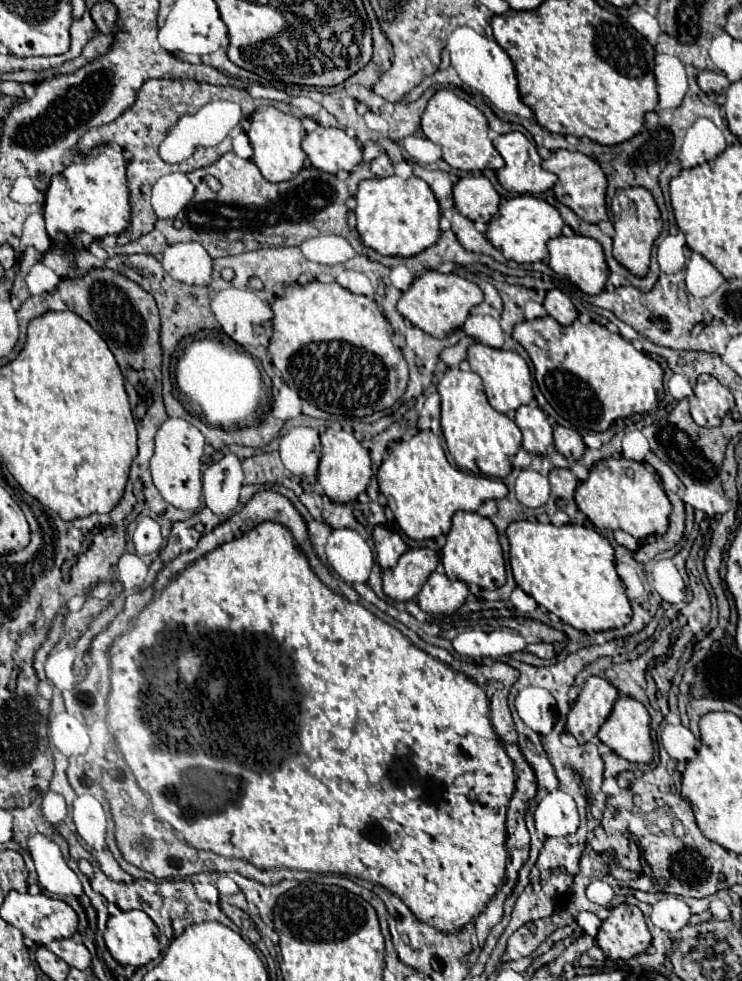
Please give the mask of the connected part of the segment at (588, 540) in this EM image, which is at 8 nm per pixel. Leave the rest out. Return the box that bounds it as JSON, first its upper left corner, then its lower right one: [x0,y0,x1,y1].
[507,520,633,634]

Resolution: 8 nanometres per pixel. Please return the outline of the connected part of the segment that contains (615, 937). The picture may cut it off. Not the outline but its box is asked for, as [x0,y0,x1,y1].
[595,904,651,960]

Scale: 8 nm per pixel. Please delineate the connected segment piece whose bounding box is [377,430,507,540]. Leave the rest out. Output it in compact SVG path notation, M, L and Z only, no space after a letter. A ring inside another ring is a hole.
M421 430L411 440L399 442L399 446L383 460L377 480L397 524L413 540L429 540L447 534L451 530L451 518L457 510L477 512L483 502L507 496L507 486L499 478L473 476L453 468L445 458L441 438L431 430Z

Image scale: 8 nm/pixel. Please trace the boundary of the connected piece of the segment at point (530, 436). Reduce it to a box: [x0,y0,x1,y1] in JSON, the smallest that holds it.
[515,404,553,456]

